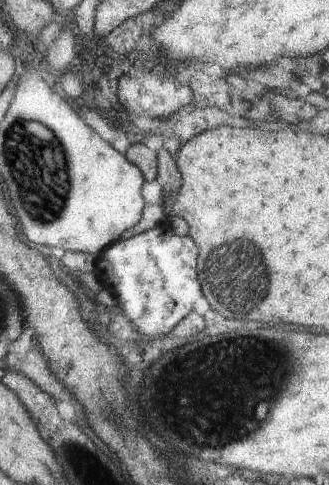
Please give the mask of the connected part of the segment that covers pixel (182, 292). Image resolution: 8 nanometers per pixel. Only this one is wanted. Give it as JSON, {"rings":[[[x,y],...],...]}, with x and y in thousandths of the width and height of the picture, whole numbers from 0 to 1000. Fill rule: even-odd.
{"rings":[[[498,452],[459,472],[386,493],[359,491],[307,515],[289,536],[292,569],[310,581],[310,590],[353,610],[359,631],[377,639],[383,656],[401,662],[419,689],[498,693],[614,625],[614,600],[599,567],[599,520],[599,503],[571,485],[535,485]]]}

